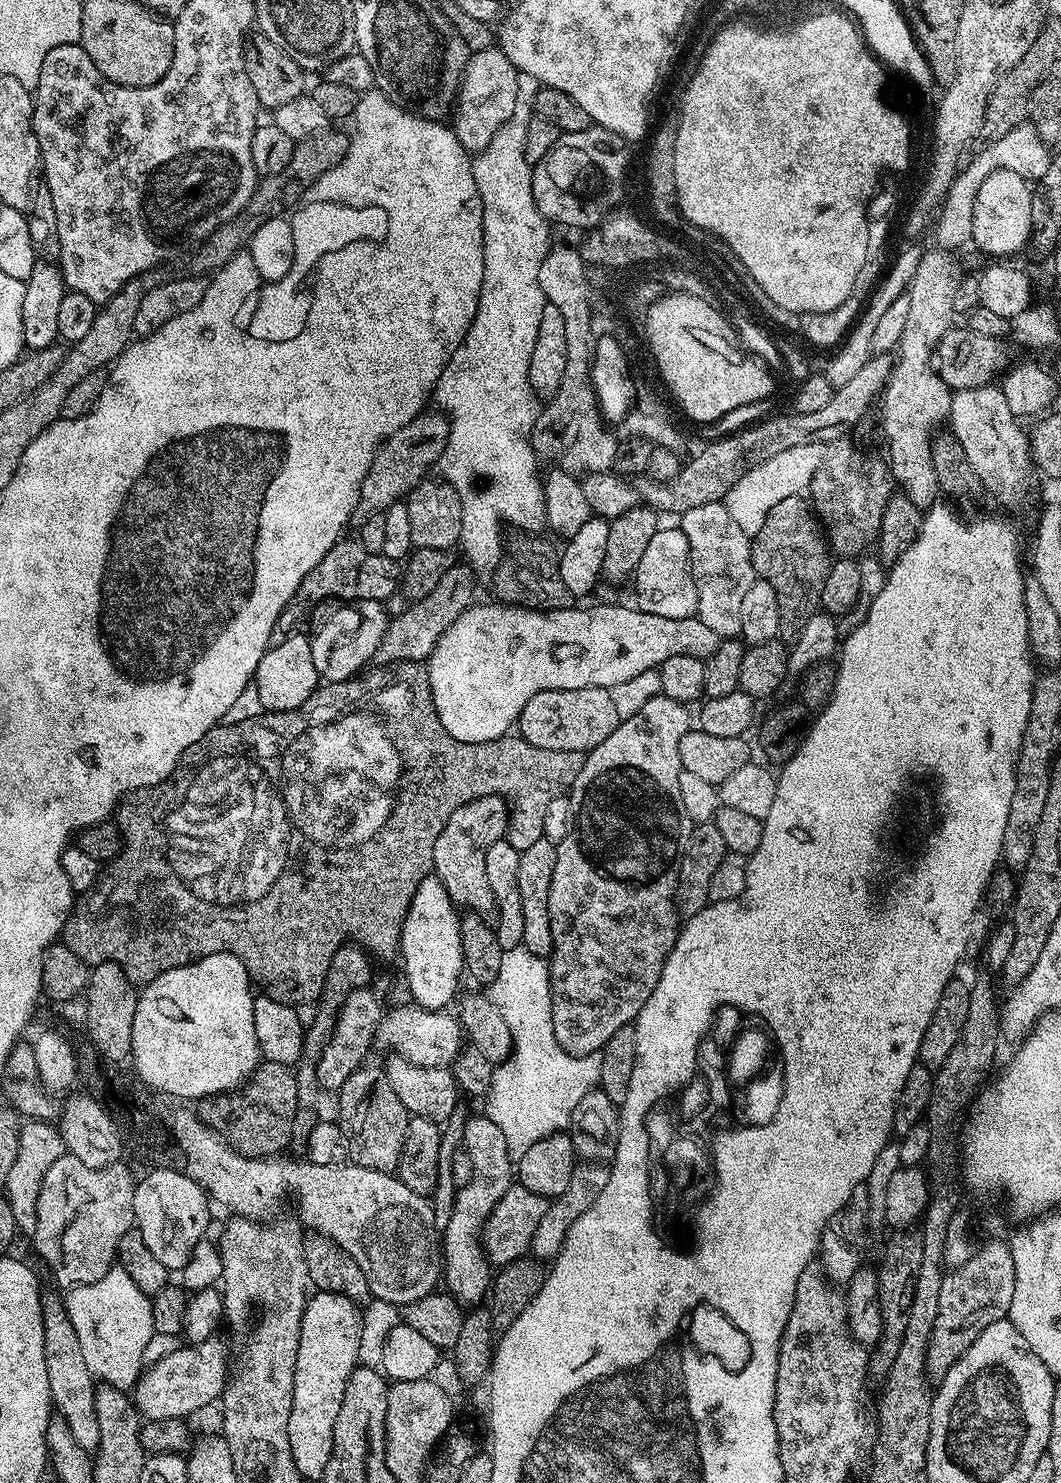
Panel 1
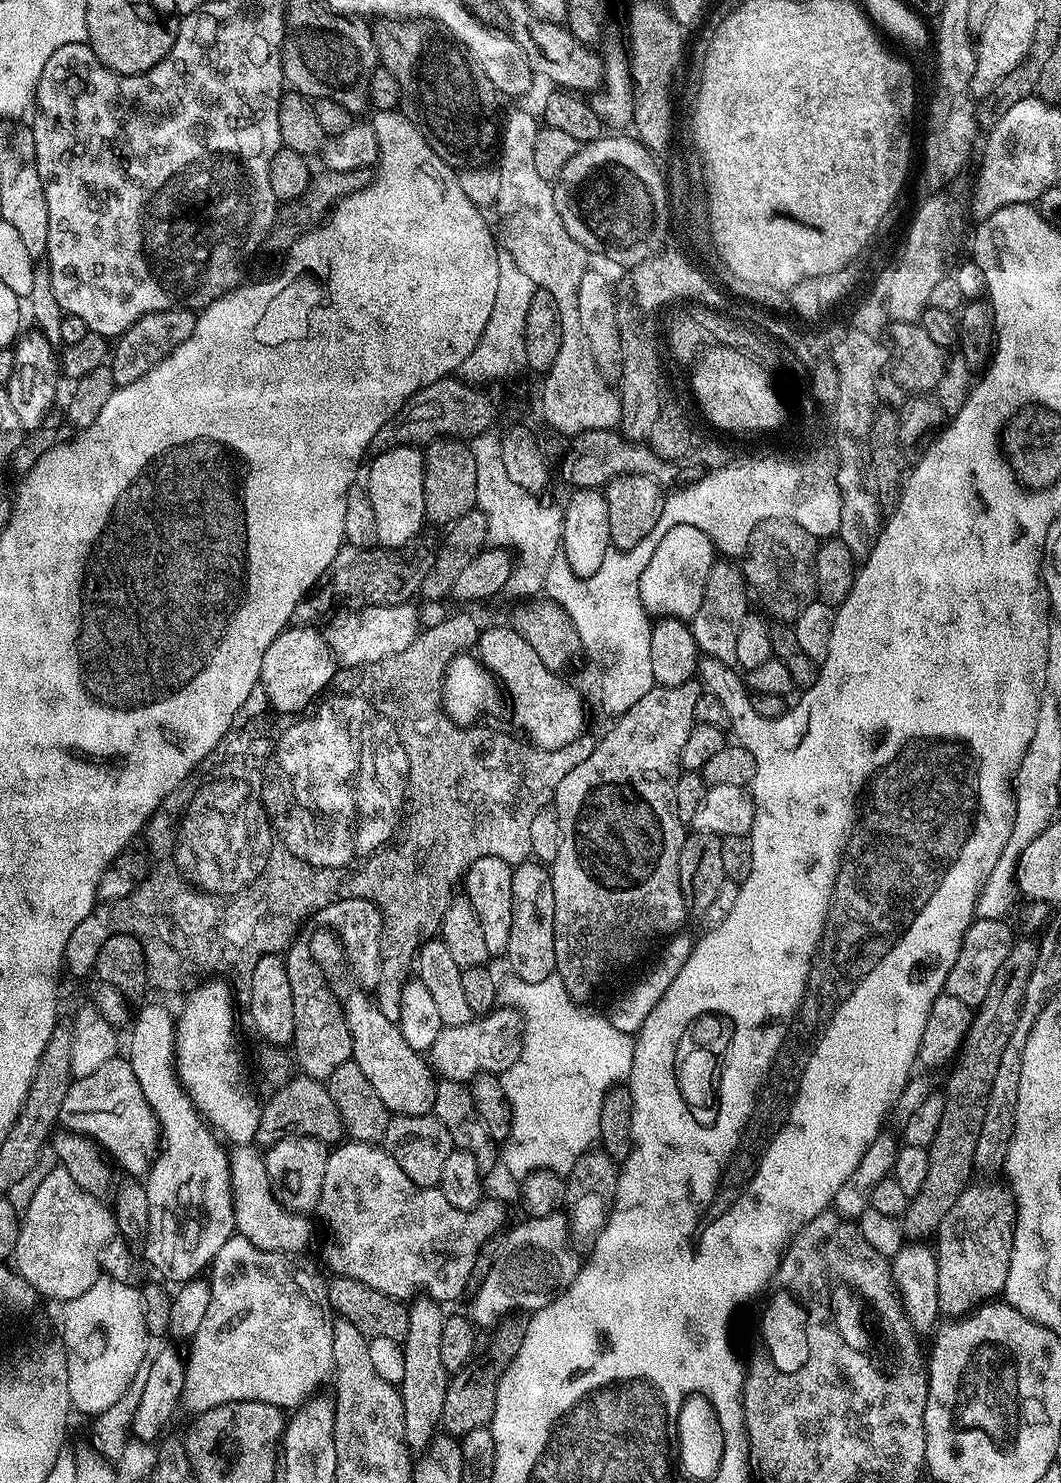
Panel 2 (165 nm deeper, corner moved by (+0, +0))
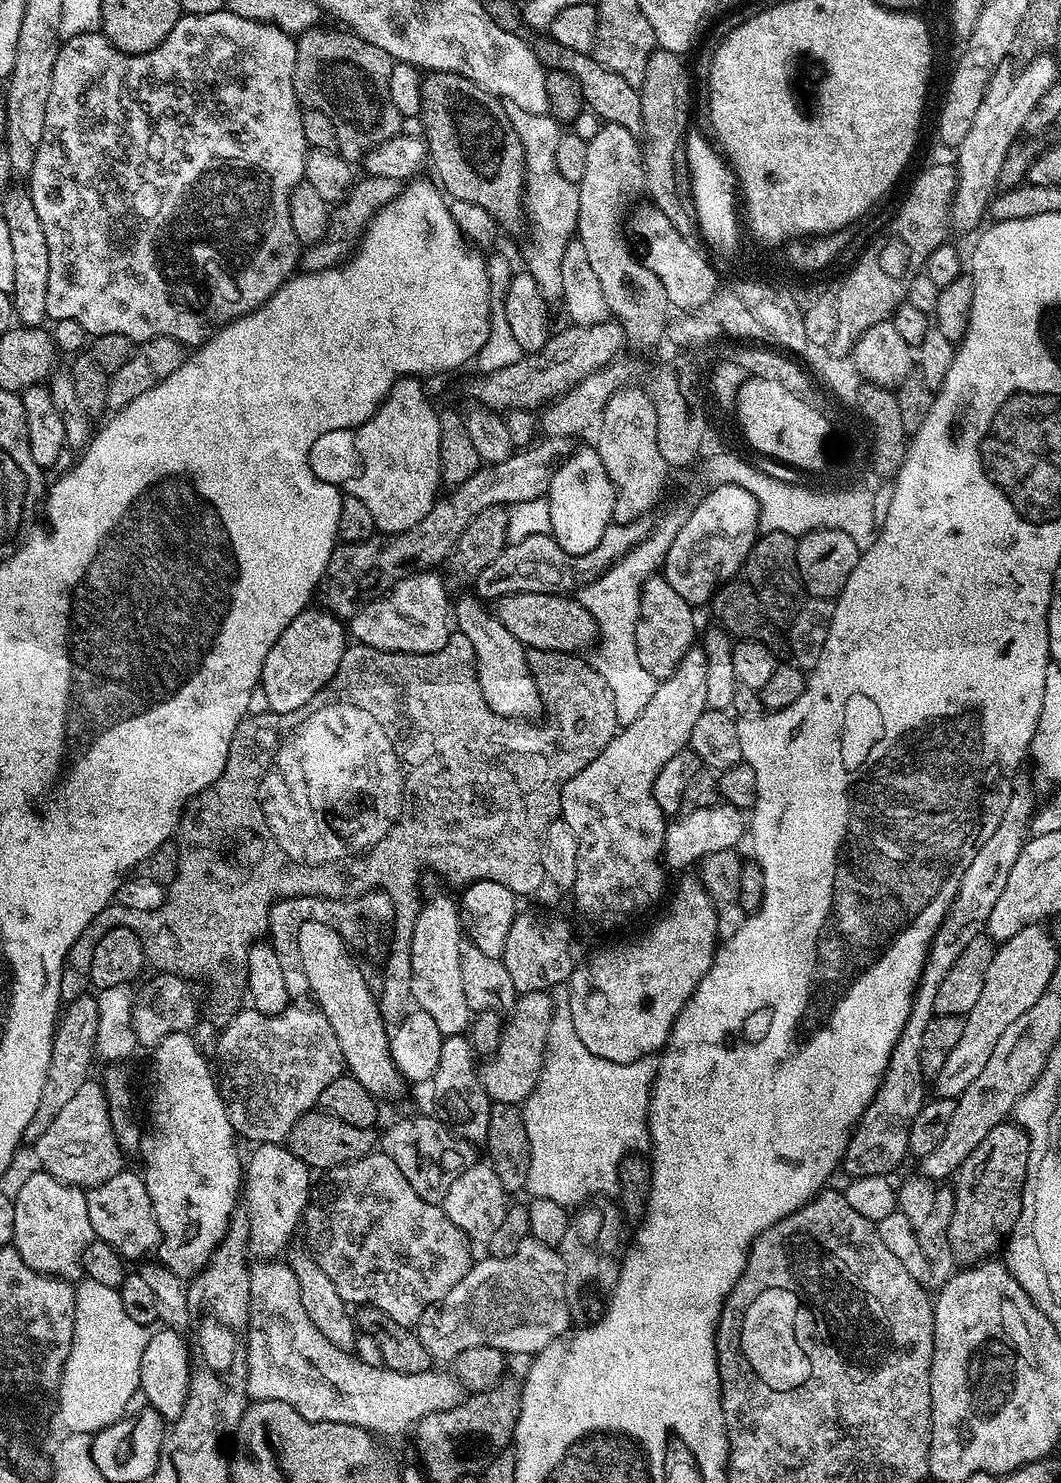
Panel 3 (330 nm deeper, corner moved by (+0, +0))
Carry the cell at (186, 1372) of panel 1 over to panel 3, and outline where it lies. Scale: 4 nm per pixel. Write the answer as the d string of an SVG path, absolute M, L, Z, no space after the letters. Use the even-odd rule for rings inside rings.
M273 1258L253 1263L250 1269L252 1303L246 1345L248 1344L248 1392L253 1401L286 1402L310 1422L329 1420L353 1424L381 1437L396 1436L407 1428L409 1431L426 1414L450 1410L460 1403L462 1387L451 1371L429 1370L422 1374L398 1374L383 1366L371 1368L355 1355L334 1347L306 1315L306 1309L302 1306L302 1294L298 1290L298 1278L294 1278L287 1263Z

